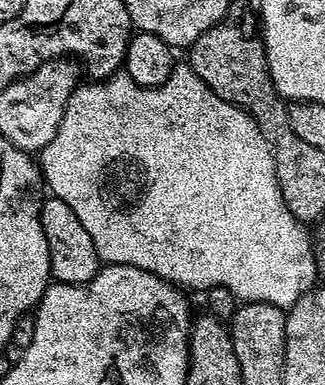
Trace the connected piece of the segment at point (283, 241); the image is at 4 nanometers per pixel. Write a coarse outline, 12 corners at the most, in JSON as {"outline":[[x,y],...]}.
{"outline":[[190,64],[80,84],[42,180],[100,262],[286,310],[303,229]]}

